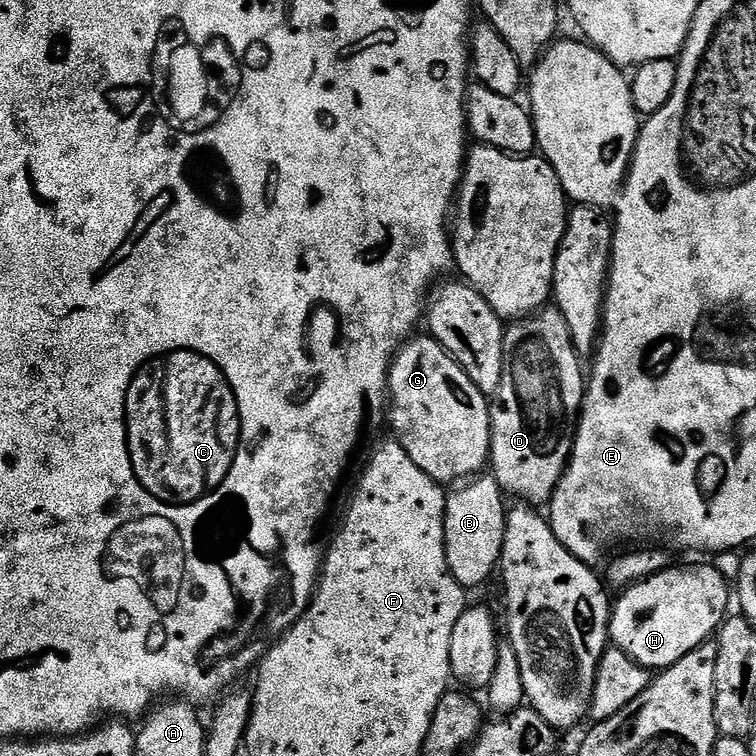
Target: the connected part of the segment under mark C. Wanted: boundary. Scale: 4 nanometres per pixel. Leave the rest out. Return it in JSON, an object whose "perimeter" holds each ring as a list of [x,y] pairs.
{"perimeter":[[[169,349],[164,352],[157,352],[151,358],[146,358],[140,365],[137,365],[134,373],[130,376],[130,390],[126,388],[123,394],[122,407],[120,407],[123,432],[128,434],[126,440],[132,442],[132,452],[128,452],[128,464],[134,466],[134,480],[140,484],[140,488],[158,502],[161,507],[174,509],[176,502],[180,502],[180,510],[191,510],[194,506],[199,506],[202,494],[206,490],[206,484],[210,484],[214,478],[228,476],[234,471],[234,462],[239,462],[243,450],[245,449],[245,416],[240,393],[236,392],[234,385],[231,384],[231,376],[224,372],[223,365],[219,361],[207,357],[199,349]]]}

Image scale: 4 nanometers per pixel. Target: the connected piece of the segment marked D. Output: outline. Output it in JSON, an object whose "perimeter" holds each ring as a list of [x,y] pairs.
{"perimeter":[[[545,306],[531,318],[507,325],[504,334],[502,382],[490,400],[490,472],[499,482],[501,492],[509,497],[516,496],[512,498],[517,501],[533,506],[547,505],[552,499],[552,493],[560,485],[564,471],[568,469],[586,391],[586,372],[585,369],[584,372],[580,369],[580,360],[582,356],[574,346],[570,326],[560,309],[555,306]]]}

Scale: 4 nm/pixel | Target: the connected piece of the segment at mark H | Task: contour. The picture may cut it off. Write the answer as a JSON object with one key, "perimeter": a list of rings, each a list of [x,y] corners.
{"perimeter":[[[688,564],[685,568],[669,566],[663,572],[637,580],[615,597],[608,618],[608,634],[611,643],[621,648],[631,660],[649,670],[663,670],[674,662],[686,658],[700,644],[707,644],[717,635],[726,619],[730,604],[730,584],[712,564]]]}

